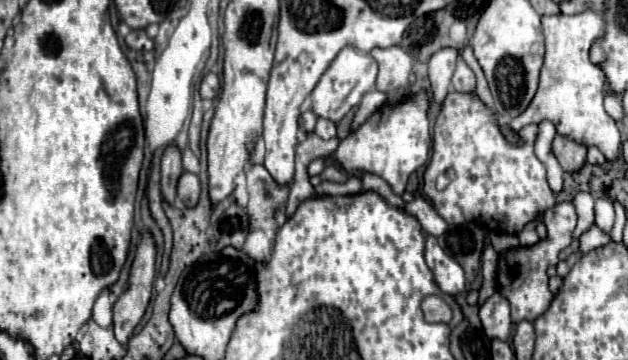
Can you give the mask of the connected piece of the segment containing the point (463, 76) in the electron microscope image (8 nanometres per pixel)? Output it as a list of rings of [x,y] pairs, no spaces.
[[[458,57],[458,65],[452,77],[452,89],[458,93],[474,93],[476,91],[476,77],[470,71],[470,67],[464,63],[462,57]]]

